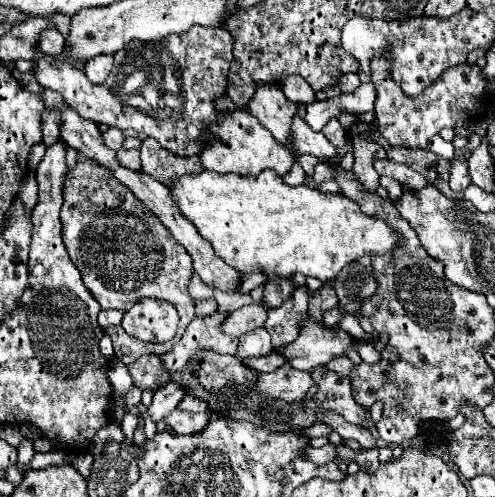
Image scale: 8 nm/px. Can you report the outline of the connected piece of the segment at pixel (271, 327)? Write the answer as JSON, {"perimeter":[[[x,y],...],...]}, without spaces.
{"perimeter":[[[296,287],[292,297],[284,305],[268,311],[264,327],[272,335],[274,349],[284,347],[298,337],[300,327],[306,319],[306,307],[308,307],[308,291],[306,287]]]}

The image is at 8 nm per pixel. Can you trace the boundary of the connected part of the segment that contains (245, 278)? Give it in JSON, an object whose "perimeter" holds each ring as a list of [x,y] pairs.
{"perimeter":[[[242,275],[242,287],[238,287],[238,293],[250,293],[254,287],[262,285],[262,275]]]}

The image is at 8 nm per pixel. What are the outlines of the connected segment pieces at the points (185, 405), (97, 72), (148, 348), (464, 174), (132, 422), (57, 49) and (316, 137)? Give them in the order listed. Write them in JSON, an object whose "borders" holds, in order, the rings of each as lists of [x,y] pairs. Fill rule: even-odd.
{"borders":[[[[186,395],[180,403],[178,403],[178,407],[182,409],[182,411],[192,411],[192,413],[206,413],[206,403],[202,403],[200,399],[194,399],[192,395]]],[[[98,55],[88,59],[88,63],[84,65],[84,73],[92,83],[104,83],[104,79],[108,77],[112,69],[112,55]]],[[[110,327],[110,329],[106,329],[106,333],[112,337],[114,353],[116,353],[116,357],[118,357],[124,365],[134,363],[134,361],[140,359],[142,355],[154,353],[154,343],[138,341],[138,339],[130,337],[122,327]]],[[[454,159],[450,165],[450,189],[452,191],[464,191],[470,185],[470,173],[468,173],[468,163]]],[[[124,411],[124,416],[119,425],[126,437],[132,437],[132,433],[134,433],[134,429],[138,425],[138,417],[134,417],[128,411]]],[[[46,29],[40,33],[40,43],[38,47],[42,47],[42,51],[46,51],[48,55],[60,55],[62,53],[62,35],[58,29]]],[[[298,115],[292,123],[292,141],[298,153],[310,153],[320,161],[332,161],[336,157],[336,147],[322,133],[316,133],[306,127],[306,123],[302,123],[302,117]]]]}

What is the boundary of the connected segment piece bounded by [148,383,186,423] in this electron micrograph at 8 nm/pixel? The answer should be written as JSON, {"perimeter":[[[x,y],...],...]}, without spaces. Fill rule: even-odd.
{"perimeter":[[[168,383],[164,385],[160,391],[154,393],[154,399],[152,399],[152,405],[148,407],[148,415],[158,423],[162,421],[166,415],[170,415],[170,411],[176,409],[176,403],[184,397],[184,389],[182,385],[176,385],[176,383]]]}

